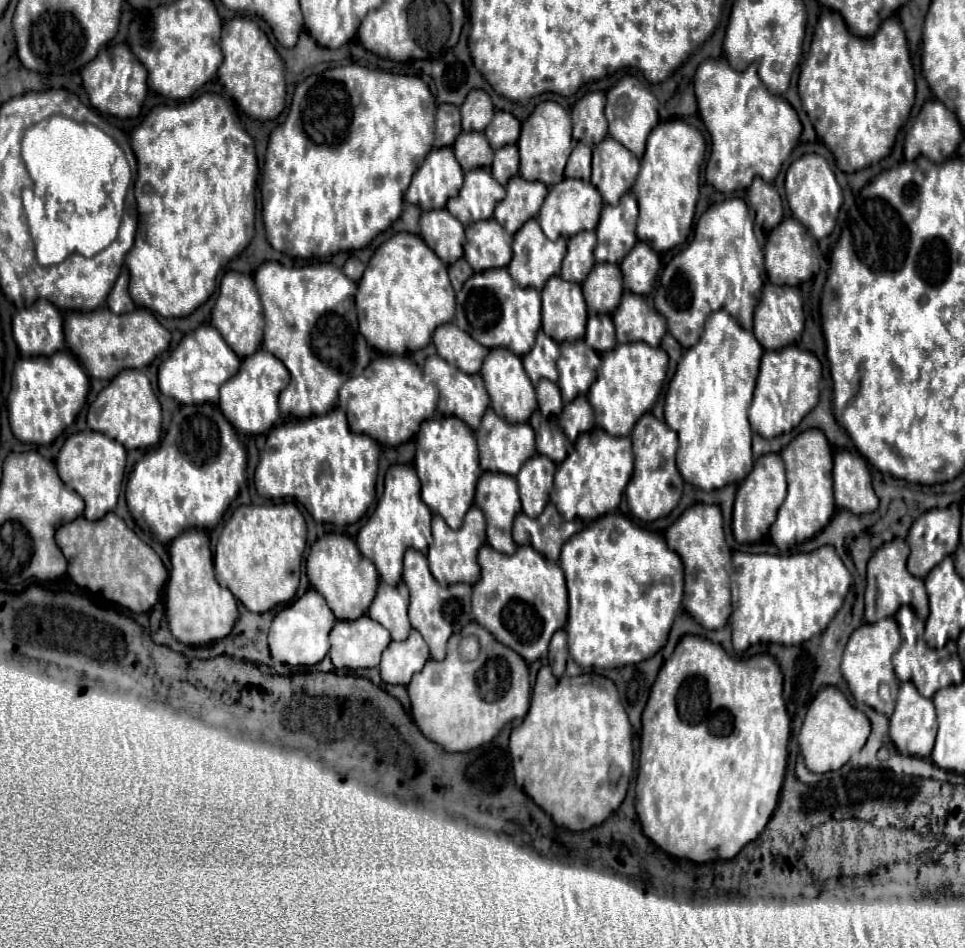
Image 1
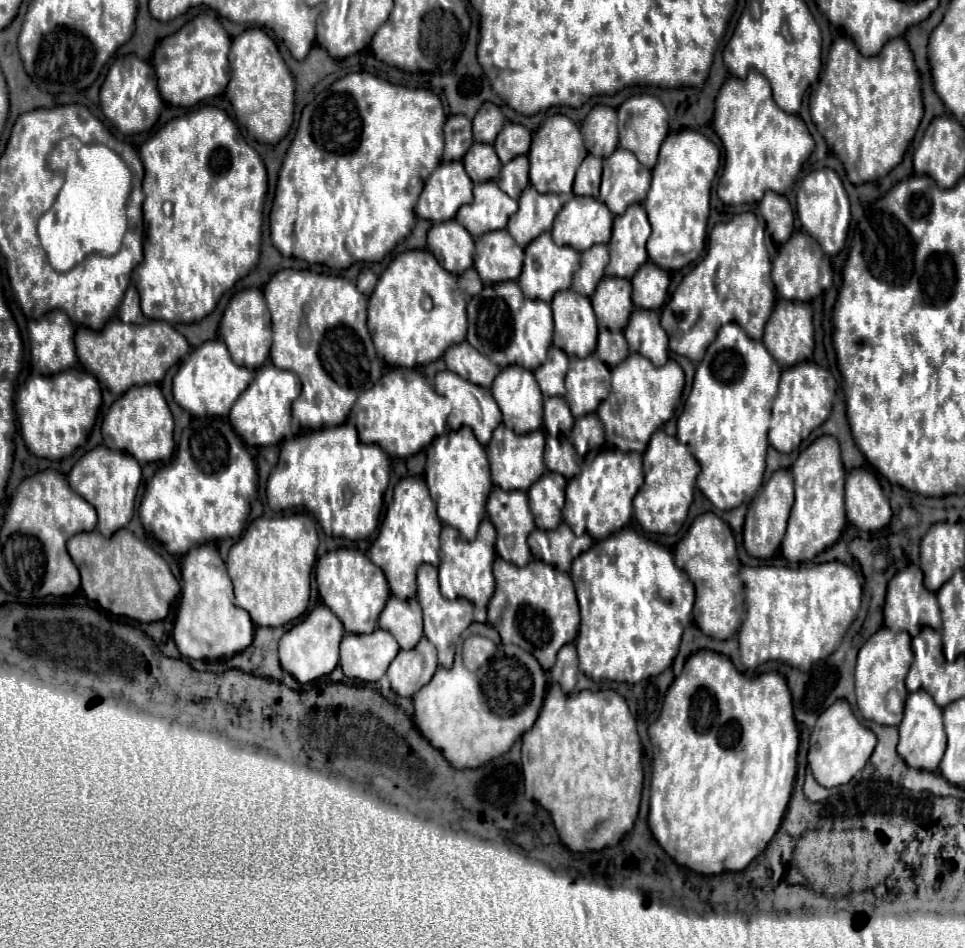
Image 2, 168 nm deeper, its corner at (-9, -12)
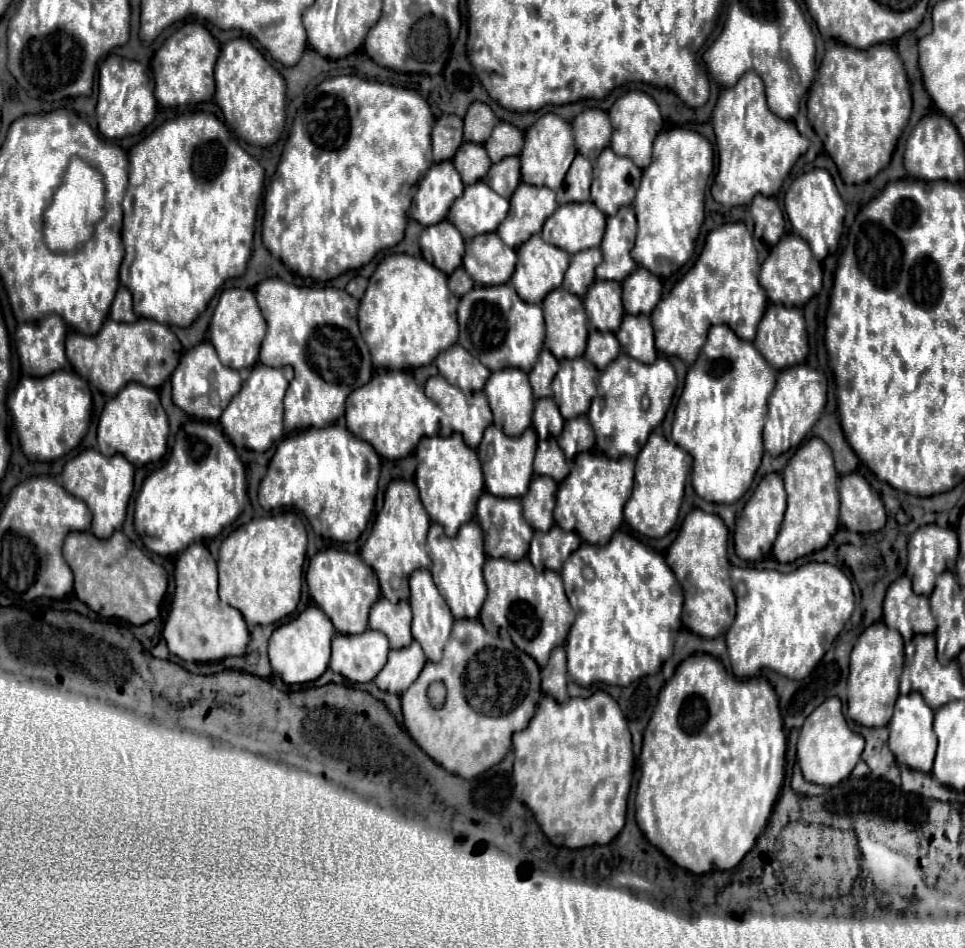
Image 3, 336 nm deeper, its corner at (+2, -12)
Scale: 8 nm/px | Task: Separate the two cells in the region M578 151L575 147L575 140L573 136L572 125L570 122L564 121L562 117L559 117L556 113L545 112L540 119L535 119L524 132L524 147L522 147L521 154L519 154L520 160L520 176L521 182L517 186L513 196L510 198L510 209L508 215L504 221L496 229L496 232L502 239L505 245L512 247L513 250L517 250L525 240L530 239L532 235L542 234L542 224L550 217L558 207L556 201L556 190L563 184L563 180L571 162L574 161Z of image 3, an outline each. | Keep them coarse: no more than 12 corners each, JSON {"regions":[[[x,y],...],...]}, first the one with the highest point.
{"regions":[[[546,111],[524,132],[521,182],[557,190],[577,154]],[[519,182],[496,232],[517,250],[557,207],[556,190]]]}

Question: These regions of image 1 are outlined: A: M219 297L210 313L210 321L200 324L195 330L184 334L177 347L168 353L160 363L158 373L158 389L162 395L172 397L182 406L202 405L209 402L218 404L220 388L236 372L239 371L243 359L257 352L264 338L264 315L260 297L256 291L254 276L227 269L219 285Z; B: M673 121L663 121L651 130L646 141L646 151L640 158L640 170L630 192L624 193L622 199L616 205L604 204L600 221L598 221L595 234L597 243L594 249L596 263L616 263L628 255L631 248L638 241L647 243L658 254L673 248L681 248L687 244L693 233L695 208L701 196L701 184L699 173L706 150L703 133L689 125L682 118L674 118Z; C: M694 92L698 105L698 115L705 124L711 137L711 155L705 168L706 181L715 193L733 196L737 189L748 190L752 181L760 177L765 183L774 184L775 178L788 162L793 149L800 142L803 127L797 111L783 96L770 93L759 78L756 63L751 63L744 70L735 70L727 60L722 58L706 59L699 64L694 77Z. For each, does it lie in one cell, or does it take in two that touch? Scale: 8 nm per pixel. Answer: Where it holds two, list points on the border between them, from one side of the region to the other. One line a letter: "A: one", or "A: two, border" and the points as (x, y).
A: two, border (209, 322), (220, 334), (224, 342), (242, 359)
B: two, border (629, 192), (636, 198), (638, 215), (635, 233), (638, 240)
C: one

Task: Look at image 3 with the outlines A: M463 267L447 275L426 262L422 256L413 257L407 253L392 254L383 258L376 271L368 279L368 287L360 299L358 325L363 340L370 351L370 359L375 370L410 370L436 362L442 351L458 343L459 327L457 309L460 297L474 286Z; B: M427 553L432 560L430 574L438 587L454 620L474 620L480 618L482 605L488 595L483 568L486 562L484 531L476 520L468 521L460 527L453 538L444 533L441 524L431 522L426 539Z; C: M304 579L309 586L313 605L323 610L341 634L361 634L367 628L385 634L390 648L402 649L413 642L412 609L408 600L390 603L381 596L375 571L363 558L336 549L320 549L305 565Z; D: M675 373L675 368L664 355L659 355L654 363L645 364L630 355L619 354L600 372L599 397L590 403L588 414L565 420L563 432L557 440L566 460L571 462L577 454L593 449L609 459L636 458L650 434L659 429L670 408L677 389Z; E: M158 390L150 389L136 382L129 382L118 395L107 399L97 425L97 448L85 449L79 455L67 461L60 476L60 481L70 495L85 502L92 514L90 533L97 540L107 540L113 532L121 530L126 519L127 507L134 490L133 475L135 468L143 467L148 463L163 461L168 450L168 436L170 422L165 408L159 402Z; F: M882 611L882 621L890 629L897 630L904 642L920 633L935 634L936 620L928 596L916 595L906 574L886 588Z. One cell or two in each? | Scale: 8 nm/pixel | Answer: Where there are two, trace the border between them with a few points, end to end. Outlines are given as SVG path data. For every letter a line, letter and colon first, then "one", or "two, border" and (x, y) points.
A: two, border (448, 275), (447, 286), (459, 298)
B: one
C: two, border (380, 595), (369, 609), (367, 617), (368, 627)
D: two, border (588, 414), (589, 425), (595, 439), (595, 448)
E: two, border (96, 449), (106, 455), (122, 454), (134, 468)
F: one

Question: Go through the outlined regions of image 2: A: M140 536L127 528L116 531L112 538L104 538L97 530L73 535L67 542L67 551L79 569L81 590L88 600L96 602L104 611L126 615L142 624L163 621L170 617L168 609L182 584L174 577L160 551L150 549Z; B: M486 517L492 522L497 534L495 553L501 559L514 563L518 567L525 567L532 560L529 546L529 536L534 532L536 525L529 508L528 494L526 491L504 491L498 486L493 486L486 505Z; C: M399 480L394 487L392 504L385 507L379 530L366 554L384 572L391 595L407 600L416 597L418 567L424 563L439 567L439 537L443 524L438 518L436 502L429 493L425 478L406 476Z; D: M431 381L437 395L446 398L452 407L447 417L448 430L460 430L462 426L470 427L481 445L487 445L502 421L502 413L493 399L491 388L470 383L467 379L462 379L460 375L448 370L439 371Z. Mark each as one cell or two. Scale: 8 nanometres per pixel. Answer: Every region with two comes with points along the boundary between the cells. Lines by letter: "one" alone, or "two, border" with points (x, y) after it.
A: one
B: one
C: one
D: one

